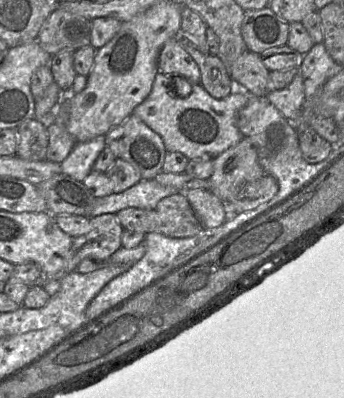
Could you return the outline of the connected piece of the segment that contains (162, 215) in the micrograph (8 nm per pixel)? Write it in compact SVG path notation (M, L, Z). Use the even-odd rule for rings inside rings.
M184 193L161 199L151 210L124 208L116 217L125 230L159 233L172 238L194 236L204 228Z

